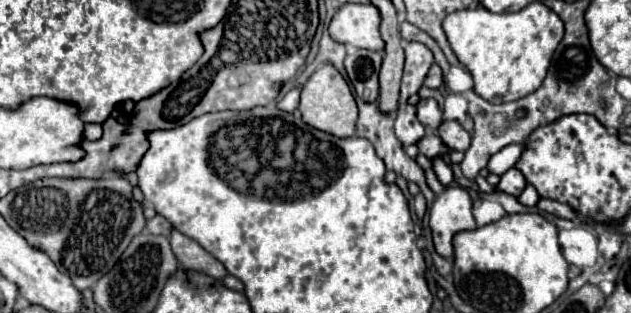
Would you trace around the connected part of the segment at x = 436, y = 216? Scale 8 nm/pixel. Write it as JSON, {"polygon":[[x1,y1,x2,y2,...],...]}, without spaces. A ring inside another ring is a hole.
{"polygon":[[446,186,442,194,436,196,430,208,430,230,434,238,436,252,444,258,454,254,452,236,460,230,474,230,476,222,472,216,472,200,468,192,460,186]]}

